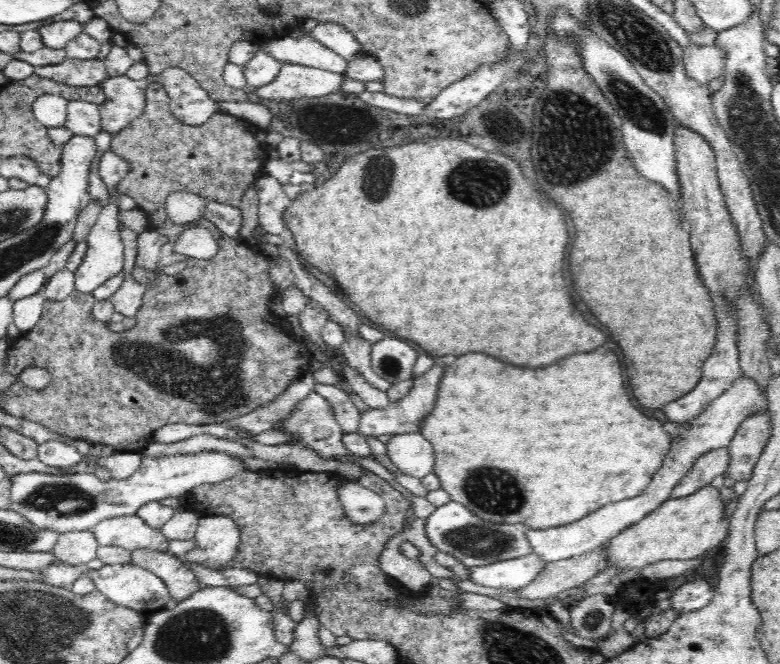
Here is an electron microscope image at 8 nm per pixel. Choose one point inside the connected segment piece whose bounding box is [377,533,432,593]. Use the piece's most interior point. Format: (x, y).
(408, 572)

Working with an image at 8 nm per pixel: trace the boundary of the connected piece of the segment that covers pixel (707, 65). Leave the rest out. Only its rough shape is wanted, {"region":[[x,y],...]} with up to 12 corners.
{"region":[[688,44],[686,74],[698,84],[723,74],[726,53]]}

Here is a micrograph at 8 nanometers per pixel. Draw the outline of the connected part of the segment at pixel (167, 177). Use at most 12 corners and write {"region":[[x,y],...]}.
{"region":[[146,87],[112,136],[117,184],[150,230],[186,230],[172,192],[239,207],[271,159],[266,130],[218,112],[200,126]]}

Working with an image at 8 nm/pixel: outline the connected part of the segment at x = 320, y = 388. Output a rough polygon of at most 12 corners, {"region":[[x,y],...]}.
{"region":[[314,384],[344,432],[359,430],[361,412],[343,388]]}

